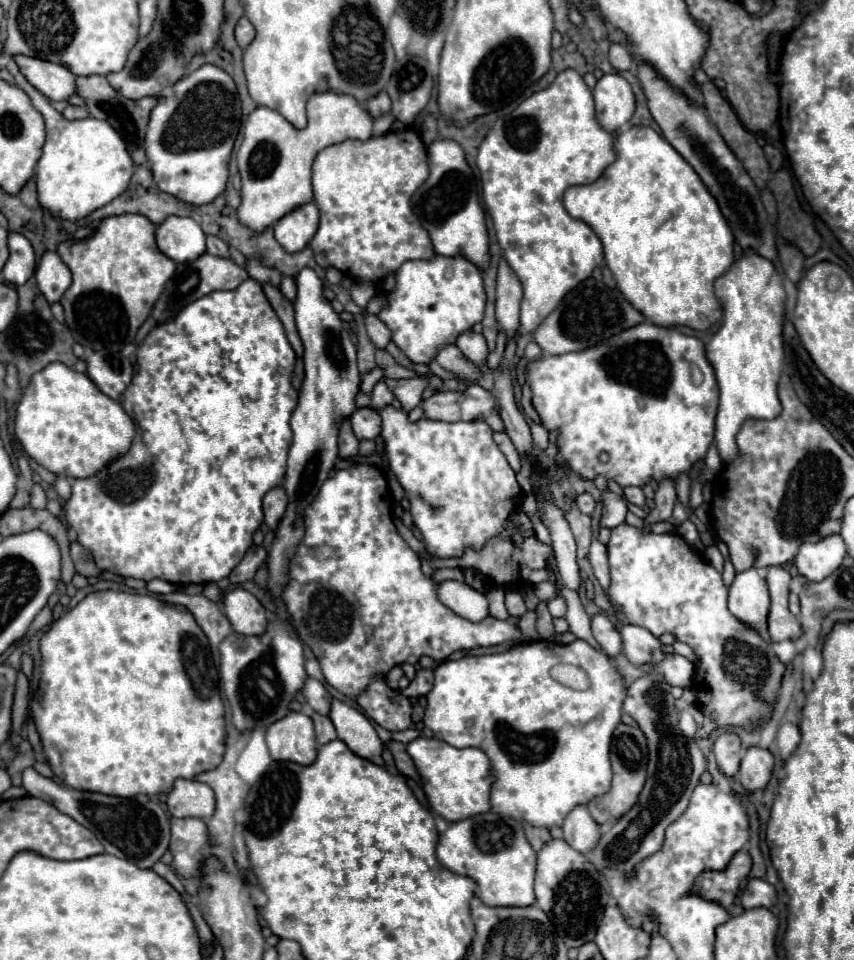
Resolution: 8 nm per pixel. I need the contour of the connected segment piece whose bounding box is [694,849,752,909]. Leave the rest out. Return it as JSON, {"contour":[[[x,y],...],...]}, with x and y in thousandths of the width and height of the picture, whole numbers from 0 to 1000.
{"contour":[[[869,884],[857,893],[855,901],[848,907],[822,909],[813,920],[813,928],[855,947],[859,943],[859,936],[864,934],[864,924],[876,914],[878,905],[881,905],[881,893],[874,884]]]}

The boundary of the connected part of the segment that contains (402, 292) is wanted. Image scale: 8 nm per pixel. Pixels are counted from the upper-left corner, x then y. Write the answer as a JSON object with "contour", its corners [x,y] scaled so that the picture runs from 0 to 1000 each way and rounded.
{"contour":[[[511,266],[508,272],[475,272],[464,282],[464,301],[452,307],[454,316],[443,328],[459,345],[459,357],[464,357],[485,378],[504,378],[513,364],[532,357],[534,351],[548,343],[553,343],[567,330],[569,305],[564,295],[562,278],[557,278],[546,268],[518,268]]]}

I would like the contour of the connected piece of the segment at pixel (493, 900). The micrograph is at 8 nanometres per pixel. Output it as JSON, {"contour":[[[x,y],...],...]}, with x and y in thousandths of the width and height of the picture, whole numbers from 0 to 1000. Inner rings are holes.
{"contour":[[[574,845],[527,857],[527,861],[515,868],[511,891],[522,905],[553,914],[560,922],[560,934],[569,943],[625,943],[628,939],[628,886],[618,878],[611,857],[600,851],[585,851],[585,847]]]}

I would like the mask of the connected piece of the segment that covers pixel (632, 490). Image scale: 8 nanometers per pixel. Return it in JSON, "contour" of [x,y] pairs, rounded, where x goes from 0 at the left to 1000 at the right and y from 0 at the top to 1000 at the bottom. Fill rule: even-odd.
{"contour":[[[735,505],[735,507],[731,507],[728,511],[731,511],[731,520],[733,520],[735,524],[747,526],[747,528],[754,528],[754,526],[756,526],[756,518],[754,518],[754,514],[752,514],[749,507]]]}

